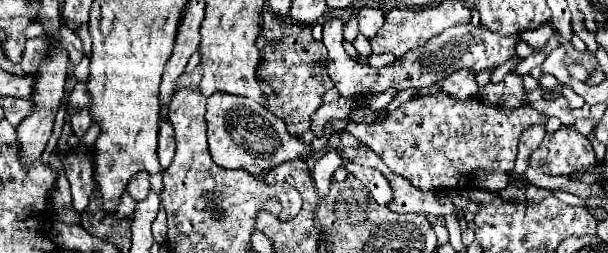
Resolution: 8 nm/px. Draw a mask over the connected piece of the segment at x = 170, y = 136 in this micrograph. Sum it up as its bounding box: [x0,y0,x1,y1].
[158,120,174,170]

